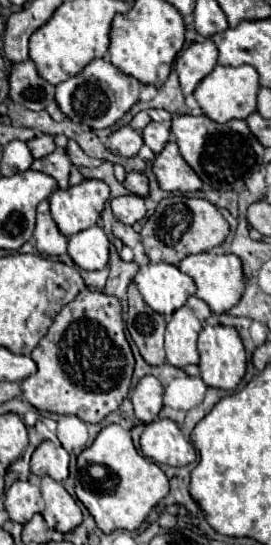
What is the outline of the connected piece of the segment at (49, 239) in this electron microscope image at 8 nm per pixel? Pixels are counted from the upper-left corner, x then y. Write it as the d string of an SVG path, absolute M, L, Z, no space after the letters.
M42 201L38 205L34 239L36 239L36 249L42 255L64 255L66 253L68 237L62 235L62 231L54 223L54 219L50 215L50 209L48 209L48 201Z

